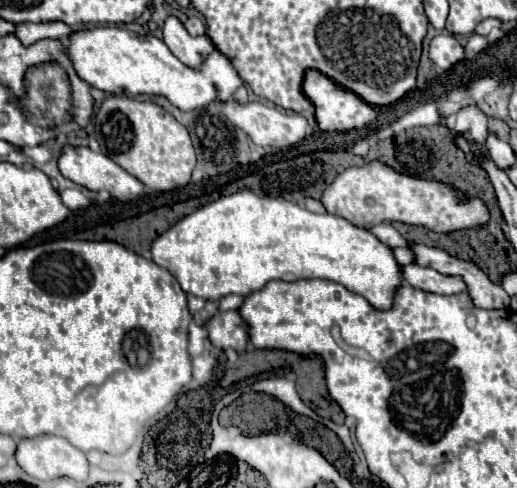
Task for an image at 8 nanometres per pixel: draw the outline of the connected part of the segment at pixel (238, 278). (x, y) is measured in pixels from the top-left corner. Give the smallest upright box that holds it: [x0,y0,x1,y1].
[152,190,402,310]

